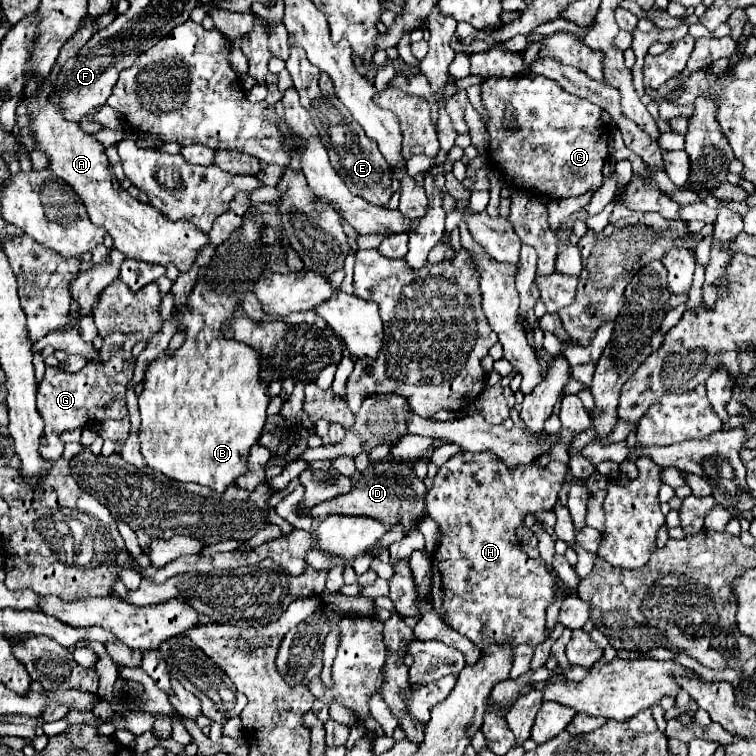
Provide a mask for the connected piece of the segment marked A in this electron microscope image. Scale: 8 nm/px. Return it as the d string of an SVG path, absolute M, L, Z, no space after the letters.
M54 65L50 79L38 89L32 77L26 77L26 93L24 105L32 113L30 129L36 135L38 149L50 155L50 169L56 177L64 179L84 201L92 223L104 227L110 237L114 239L114 247L124 253L128 259L138 259L146 263L160 263L168 265L174 263L180 273L190 271L192 263L196 261L202 247L210 243L210 237L202 233L192 223L184 221L170 221L156 211L156 207L148 203L140 203L138 199L130 197L128 191L120 189L118 179L114 173L110 175L108 157L104 155L104 145L98 143L92 135L84 133L80 125L68 123L52 103L48 103L48 87L52 87L52 79L56 79L56 71L60 67Z

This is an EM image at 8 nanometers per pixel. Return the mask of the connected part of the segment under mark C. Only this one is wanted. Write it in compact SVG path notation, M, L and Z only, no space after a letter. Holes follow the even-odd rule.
M522 75L522 77L492 77L482 83L482 103L488 111L486 131L490 133L490 159L492 165L502 173L504 183L510 189L534 191L538 195L546 195L550 199L566 199L578 197L590 191L598 191L602 187L602 167L608 159L608 143L598 143L604 127L600 121L601 108L587 99L576 97L552 79L540 75ZM506 105L512 105L516 111L516 125L512 129L502 125L502 117L506 113Z

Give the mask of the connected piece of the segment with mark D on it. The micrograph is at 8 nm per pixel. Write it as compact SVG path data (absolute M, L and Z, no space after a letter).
M378 457L374 461L374 465L370 465L358 479L358 483L354 485L354 489L348 495L340 495L332 501L320 503L312 509L312 517L326 517L330 513L338 513L338 515L354 515L354 517L372 517L376 521L380 521L386 531L390 531L396 523L400 523L404 527L404 535L410 533L412 527L418 527L418 521L424 519L426 513L426 505L424 505L424 497L426 497L428 489L424 485L422 479L416 477L414 467L410 463L404 463L400 459L394 457Z

